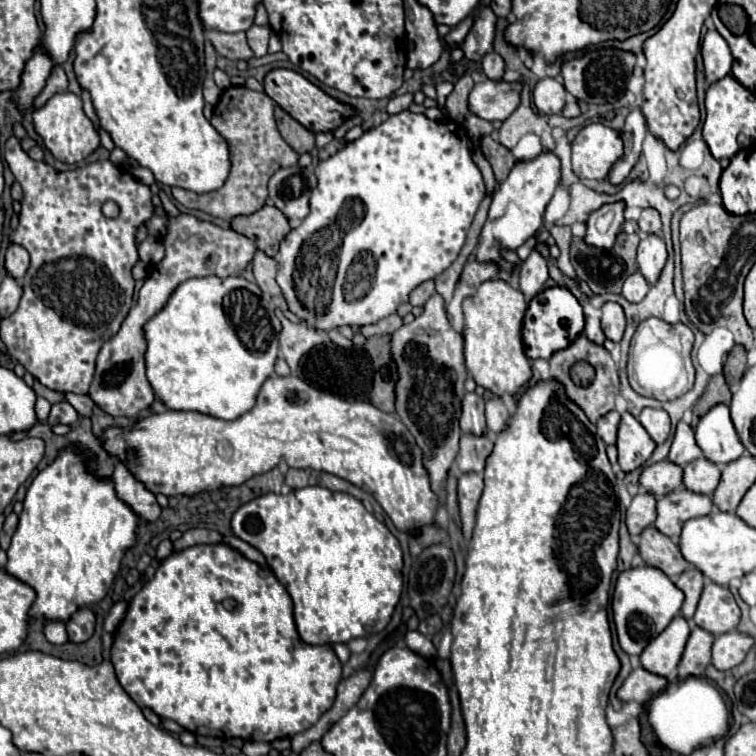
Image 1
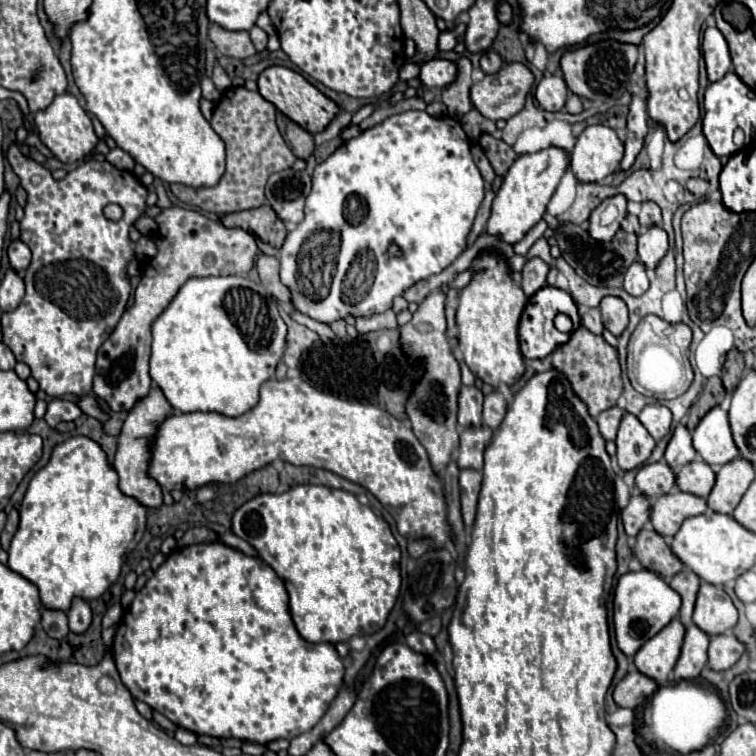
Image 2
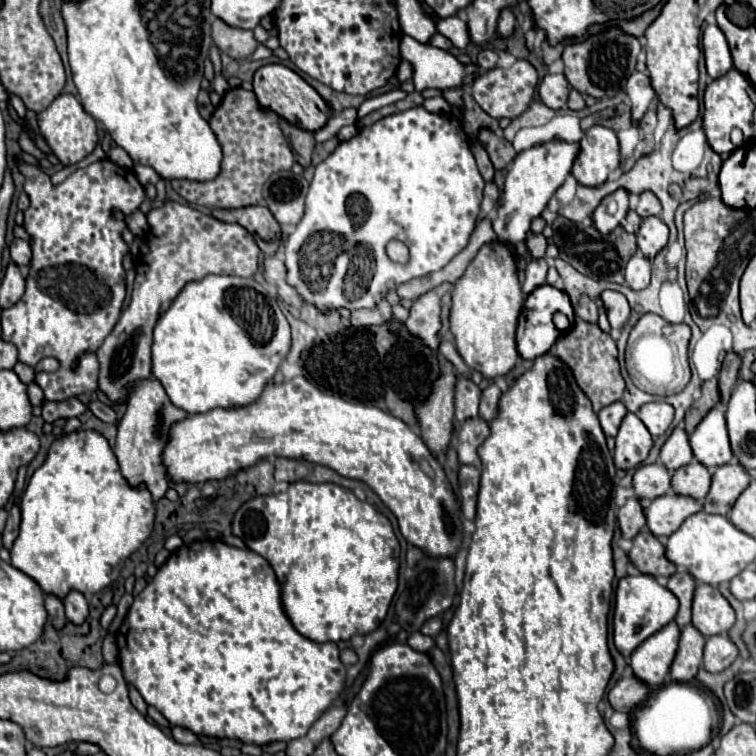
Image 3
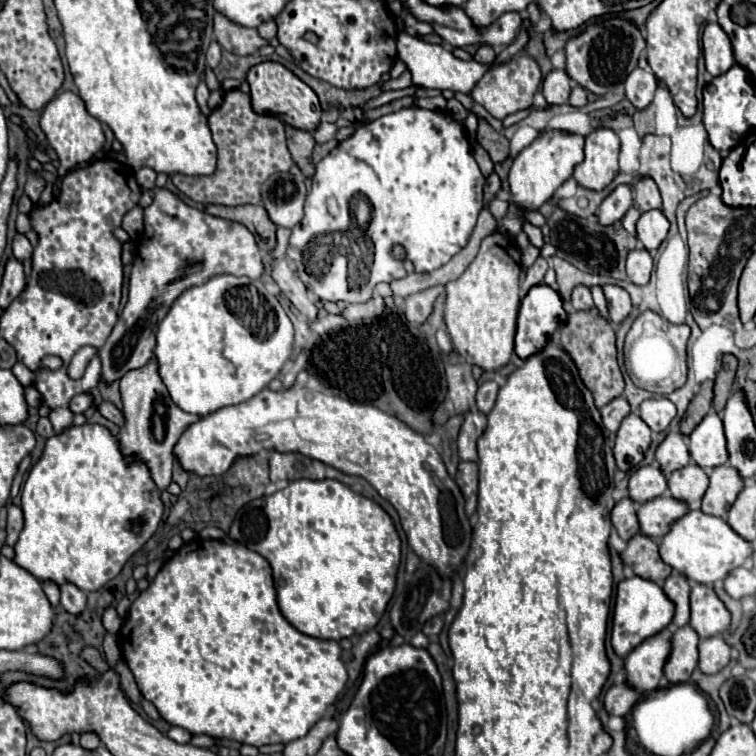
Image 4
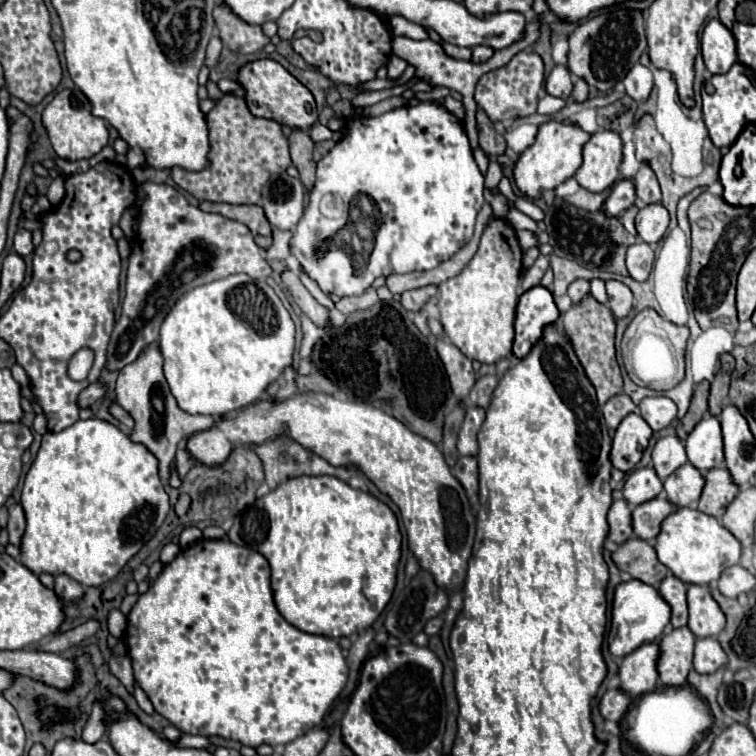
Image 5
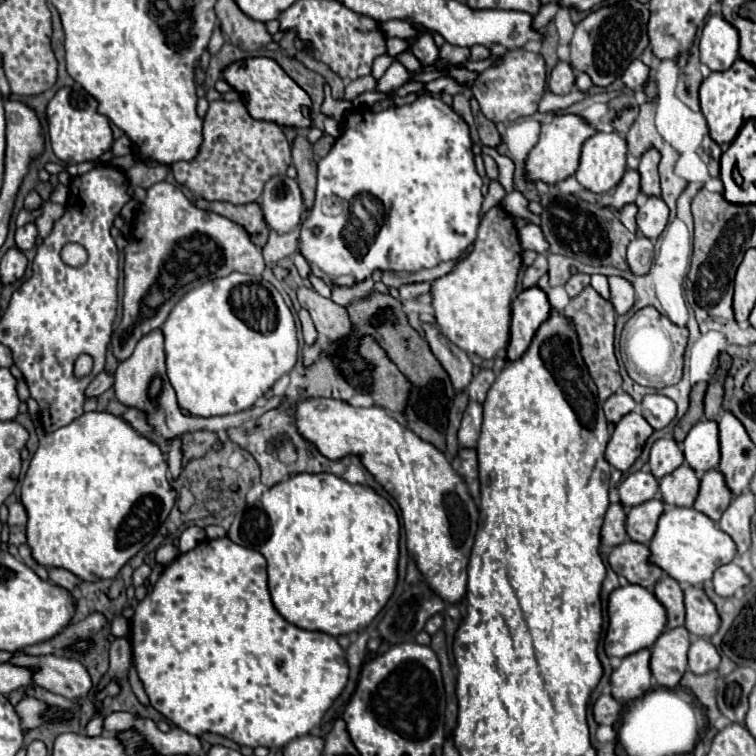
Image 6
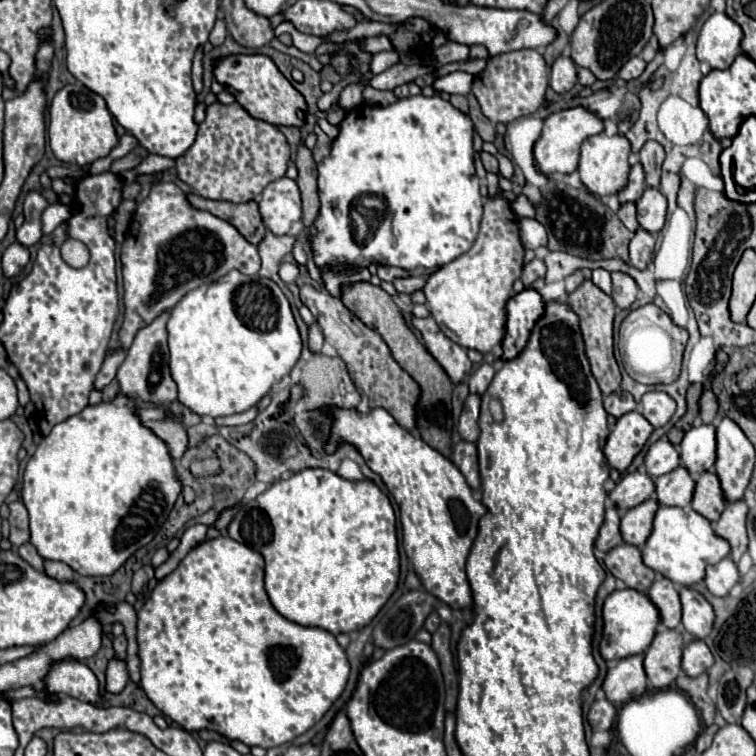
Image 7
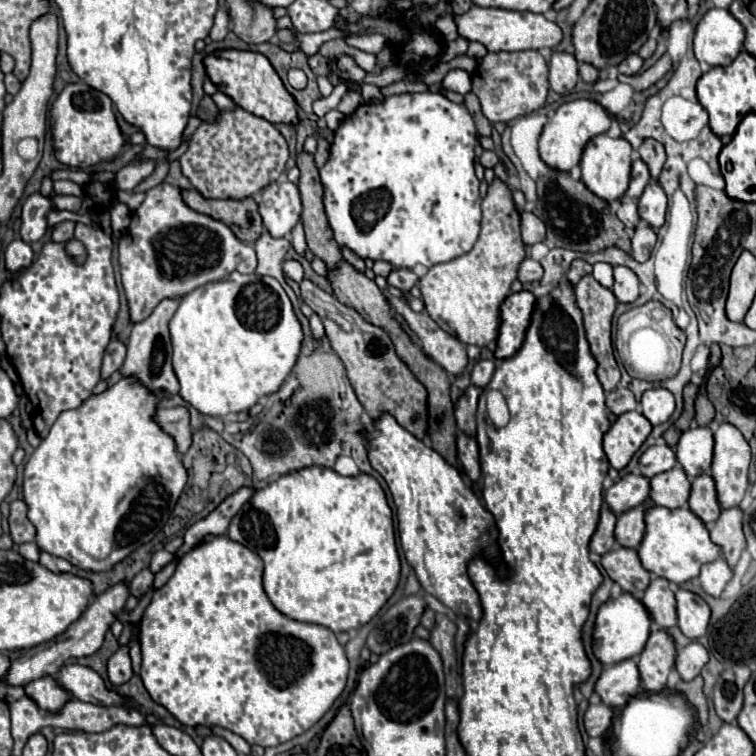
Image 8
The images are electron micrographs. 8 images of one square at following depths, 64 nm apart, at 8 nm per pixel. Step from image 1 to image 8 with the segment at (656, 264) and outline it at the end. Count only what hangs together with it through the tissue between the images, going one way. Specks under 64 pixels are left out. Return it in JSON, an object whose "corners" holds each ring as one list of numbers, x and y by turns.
{"corners":[[656,182,648,184,644,194,640,196,640,200,638,200,638,214,654,230,658,230,664,224,666,194]]}

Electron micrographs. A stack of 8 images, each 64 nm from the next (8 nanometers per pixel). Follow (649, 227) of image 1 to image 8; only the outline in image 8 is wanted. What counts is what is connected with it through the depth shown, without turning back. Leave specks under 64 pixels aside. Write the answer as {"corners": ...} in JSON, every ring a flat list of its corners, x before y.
{"corners":[[648,138,648,140,644,140,644,144,638,148,638,152,640,152,640,158,642,158,642,160,646,162,646,166,648,166,650,176,652,176,654,180,658,180,660,170,662,170,664,162,666,162,664,146,662,146,660,142]]}

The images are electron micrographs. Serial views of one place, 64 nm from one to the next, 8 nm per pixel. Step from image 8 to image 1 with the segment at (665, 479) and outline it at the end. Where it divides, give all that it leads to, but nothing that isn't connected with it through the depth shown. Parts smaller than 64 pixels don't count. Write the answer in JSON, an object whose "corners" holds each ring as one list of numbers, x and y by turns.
{"corners":[[696,458,684,466,684,486,698,494,714,494,718,488,722,470,708,458]]}

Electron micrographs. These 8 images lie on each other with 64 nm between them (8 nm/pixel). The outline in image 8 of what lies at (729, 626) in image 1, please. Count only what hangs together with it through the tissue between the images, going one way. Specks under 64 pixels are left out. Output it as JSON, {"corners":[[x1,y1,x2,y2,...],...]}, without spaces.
{"corners":[[674,588,678,602,678,626,680,630,696,640,706,634,710,622,710,606,694,592,684,588]]}

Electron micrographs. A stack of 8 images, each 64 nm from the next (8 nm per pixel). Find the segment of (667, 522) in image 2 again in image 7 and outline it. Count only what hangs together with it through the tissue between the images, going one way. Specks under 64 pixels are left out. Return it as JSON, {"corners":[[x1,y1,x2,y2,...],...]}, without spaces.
{"corners":[[648,498,646,502,634,506,634,510,628,510,622,516,620,522,620,530,622,530,622,538,628,544,634,544,638,548,642,548,646,544,646,538,650,536,650,530,654,526,654,514,660,508,656,498]]}

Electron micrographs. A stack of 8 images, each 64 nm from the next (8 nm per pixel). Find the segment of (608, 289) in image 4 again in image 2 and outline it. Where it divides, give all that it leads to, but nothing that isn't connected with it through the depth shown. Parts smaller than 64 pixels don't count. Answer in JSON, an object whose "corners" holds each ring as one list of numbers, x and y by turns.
{"corners":[[606,296,600,302,600,312,602,312,604,328,610,330,614,336,620,336,626,330,626,326,628,326,628,310,626,310,626,304,620,298]]}

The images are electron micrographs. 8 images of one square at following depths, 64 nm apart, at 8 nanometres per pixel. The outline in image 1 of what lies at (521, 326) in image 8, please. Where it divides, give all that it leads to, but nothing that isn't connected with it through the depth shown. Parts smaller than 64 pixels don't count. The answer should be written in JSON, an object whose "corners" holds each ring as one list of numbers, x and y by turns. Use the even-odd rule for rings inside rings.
{"corners":[[554,286,554,288,542,290,540,294,536,294,532,298,528,312,526,312,526,318,524,318,522,342,526,348,526,356,530,360,550,358,554,352,570,346,570,342,574,338,578,338,578,334,582,334,584,324,586,324,586,318,582,312,582,304,578,302,578,298,568,288],[564,320,566,320,566,324,564,324]]}

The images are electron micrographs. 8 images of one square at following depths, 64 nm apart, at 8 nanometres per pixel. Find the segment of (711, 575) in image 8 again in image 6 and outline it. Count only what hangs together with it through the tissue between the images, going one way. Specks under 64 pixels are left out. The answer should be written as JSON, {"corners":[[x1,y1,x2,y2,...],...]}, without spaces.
{"corners":[[734,562,720,566,714,572,714,590,720,596,734,596,738,588,744,588,750,584,750,576]]}

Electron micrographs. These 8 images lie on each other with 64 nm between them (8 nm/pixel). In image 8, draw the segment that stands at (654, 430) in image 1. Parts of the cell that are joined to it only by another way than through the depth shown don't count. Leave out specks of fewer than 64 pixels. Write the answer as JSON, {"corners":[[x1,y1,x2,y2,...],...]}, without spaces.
{"corners":[[656,388,656,390,646,390,642,396,642,414,650,420,652,426,658,426,662,422,666,422,672,412,674,412,674,396,664,390,664,388]]}

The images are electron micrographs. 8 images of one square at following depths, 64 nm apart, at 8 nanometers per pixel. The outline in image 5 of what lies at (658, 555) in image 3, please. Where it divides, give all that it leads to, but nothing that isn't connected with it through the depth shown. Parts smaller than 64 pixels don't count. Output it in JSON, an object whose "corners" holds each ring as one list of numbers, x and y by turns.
{"corners":[[636,536,620,544,612,558,620,570,630,572,632,578,646,582,654,588,658,588,664,576,668,574,668,568,662,566,662,562,658,562,654,546]]}

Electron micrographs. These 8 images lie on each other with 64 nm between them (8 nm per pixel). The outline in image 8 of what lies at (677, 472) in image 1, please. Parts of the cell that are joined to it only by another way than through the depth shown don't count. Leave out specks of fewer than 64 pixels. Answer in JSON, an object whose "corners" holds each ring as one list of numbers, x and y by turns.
{"corners":[[626,474,622,476,610,490,604,492,604,500,610,510,620,516,622,512,636,508,650,496,650,482,642,474]]}

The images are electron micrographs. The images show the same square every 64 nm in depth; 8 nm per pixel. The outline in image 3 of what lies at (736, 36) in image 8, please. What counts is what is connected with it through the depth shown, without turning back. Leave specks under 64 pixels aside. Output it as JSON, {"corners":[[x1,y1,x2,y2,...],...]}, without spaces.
{"corners":[[706,26,702,34,702,48,706,56,706,68,710,78,720,78,732,68,732,56,726,36,718,26]]}

